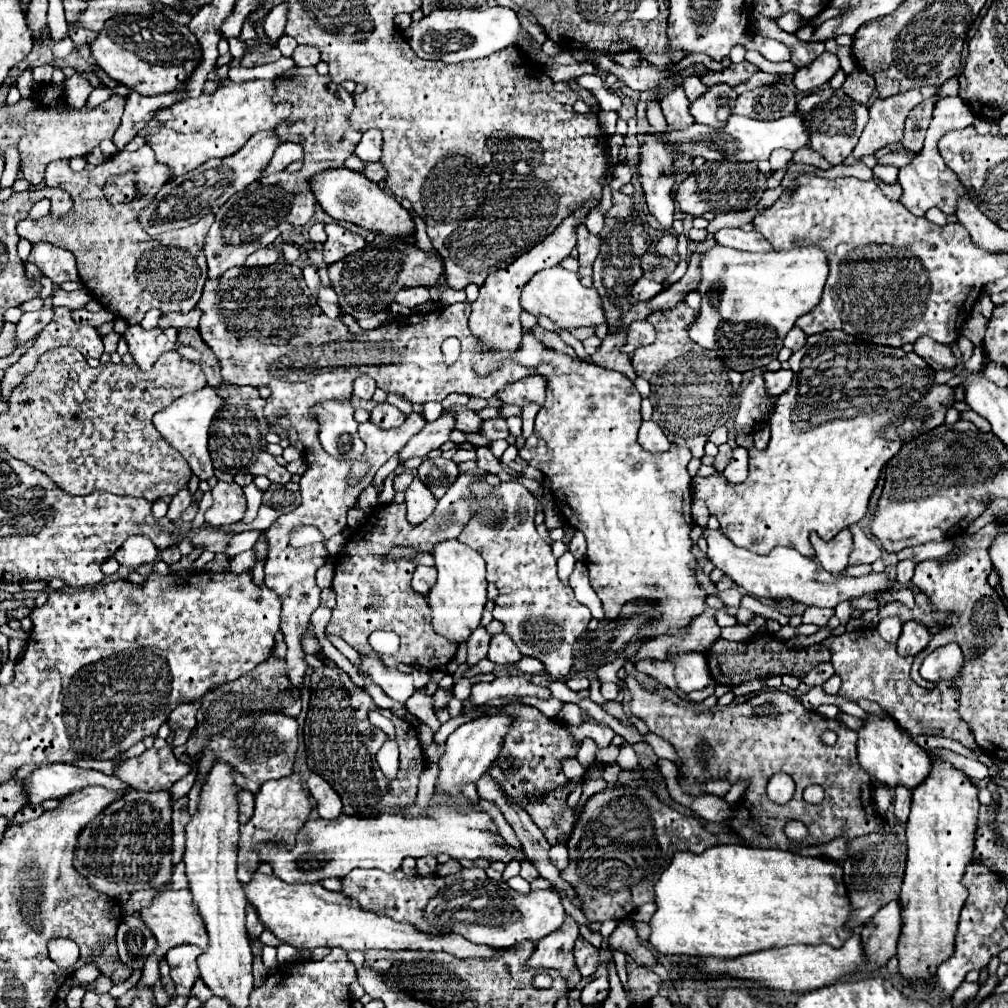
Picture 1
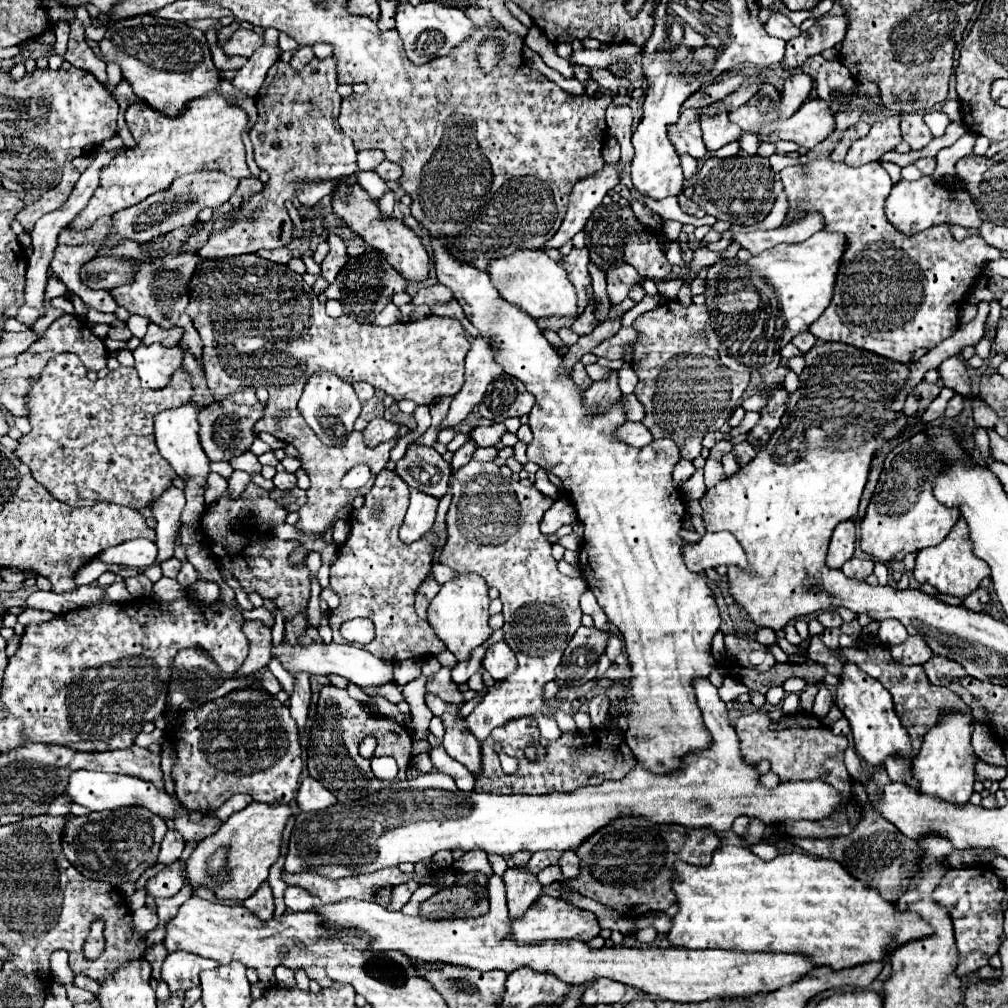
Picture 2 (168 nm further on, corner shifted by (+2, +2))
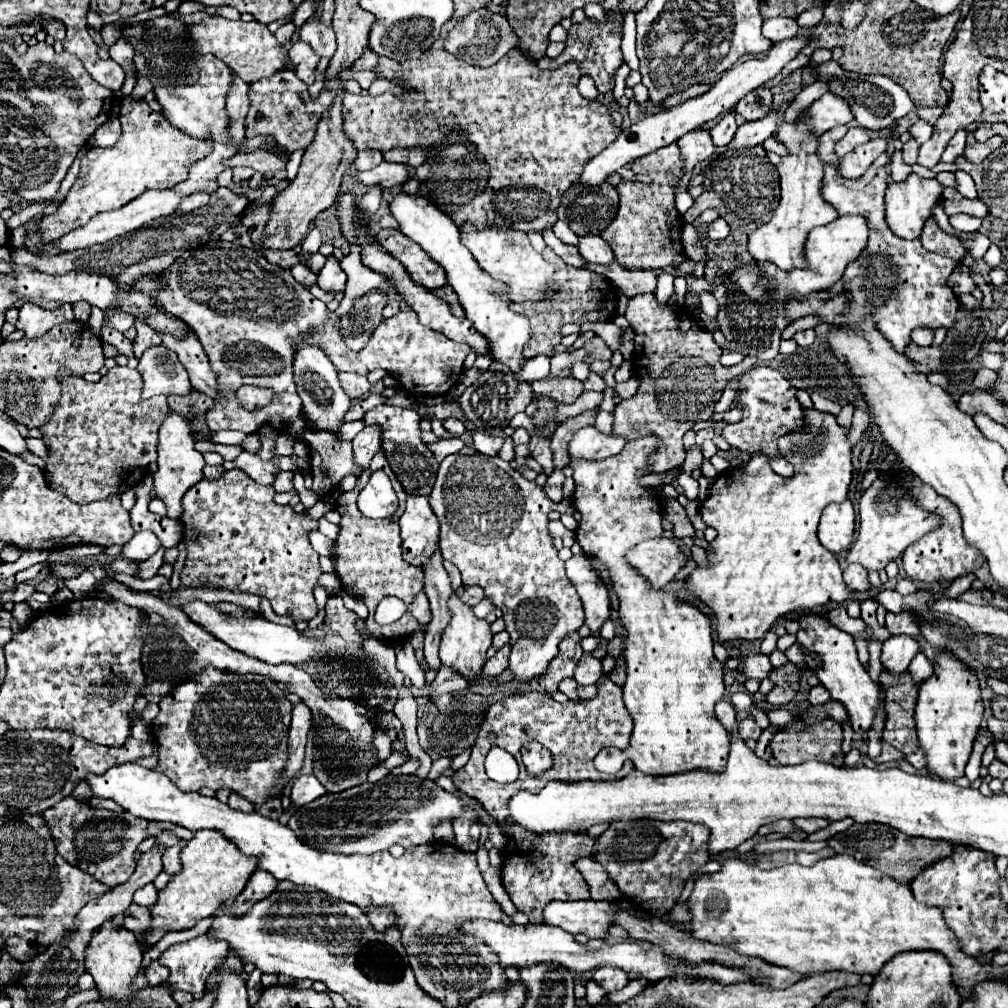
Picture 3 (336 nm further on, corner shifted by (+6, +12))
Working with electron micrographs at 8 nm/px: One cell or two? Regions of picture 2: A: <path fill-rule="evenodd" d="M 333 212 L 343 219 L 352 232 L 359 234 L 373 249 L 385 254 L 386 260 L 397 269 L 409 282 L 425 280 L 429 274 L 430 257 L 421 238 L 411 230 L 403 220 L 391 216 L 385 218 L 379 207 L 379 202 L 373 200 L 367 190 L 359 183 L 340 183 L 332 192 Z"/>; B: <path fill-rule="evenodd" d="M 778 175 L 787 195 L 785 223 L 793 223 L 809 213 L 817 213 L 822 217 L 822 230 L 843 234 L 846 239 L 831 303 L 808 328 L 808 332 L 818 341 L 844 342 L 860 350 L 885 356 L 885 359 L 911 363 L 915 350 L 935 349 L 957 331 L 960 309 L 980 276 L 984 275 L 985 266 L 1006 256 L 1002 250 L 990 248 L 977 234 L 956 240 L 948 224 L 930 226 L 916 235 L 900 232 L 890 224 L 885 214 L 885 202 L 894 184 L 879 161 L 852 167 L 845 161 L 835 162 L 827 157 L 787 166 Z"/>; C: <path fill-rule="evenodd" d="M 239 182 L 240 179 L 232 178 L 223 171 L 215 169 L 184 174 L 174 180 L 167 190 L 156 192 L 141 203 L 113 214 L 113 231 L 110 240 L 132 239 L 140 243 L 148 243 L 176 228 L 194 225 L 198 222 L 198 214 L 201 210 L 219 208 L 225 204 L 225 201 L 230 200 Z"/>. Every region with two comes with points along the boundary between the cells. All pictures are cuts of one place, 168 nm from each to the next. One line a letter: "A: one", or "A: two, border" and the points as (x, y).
A: one
B: one
C: one

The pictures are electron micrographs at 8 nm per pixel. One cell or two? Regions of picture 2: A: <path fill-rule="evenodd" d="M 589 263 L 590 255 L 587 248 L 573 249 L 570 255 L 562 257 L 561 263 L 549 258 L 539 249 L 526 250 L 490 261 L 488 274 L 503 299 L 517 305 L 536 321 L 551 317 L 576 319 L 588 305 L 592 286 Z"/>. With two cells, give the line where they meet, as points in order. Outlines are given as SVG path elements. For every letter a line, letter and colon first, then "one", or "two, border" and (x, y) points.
A: two, border (561, 263), (568, 279), (576, 289), (577, 306), (580, 312)

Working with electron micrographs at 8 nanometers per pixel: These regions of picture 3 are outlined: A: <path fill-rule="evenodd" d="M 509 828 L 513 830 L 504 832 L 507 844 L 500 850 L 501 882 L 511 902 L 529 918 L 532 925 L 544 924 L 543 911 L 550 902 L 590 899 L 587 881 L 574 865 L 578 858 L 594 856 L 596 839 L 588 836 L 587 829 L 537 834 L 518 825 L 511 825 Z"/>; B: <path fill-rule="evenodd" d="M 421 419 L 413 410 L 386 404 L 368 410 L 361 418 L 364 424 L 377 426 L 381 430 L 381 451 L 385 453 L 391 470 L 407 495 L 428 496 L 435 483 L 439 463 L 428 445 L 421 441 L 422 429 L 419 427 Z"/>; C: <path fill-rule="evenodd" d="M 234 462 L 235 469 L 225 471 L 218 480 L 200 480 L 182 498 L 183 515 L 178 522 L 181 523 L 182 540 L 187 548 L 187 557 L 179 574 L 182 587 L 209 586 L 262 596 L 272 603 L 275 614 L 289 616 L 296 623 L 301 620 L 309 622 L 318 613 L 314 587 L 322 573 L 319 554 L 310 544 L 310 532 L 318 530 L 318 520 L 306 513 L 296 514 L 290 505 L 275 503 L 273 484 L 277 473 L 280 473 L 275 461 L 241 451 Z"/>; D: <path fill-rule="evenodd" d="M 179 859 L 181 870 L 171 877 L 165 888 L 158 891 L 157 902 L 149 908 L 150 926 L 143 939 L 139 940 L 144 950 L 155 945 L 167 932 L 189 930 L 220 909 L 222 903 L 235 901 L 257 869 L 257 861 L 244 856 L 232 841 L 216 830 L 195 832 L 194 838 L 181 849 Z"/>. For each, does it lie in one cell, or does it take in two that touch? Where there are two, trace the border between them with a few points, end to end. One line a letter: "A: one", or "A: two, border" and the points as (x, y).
A: one
B: one
C: two, border (235, 468), (242, 469), (251, 478), (260, 483), (272, 485)
D: one

